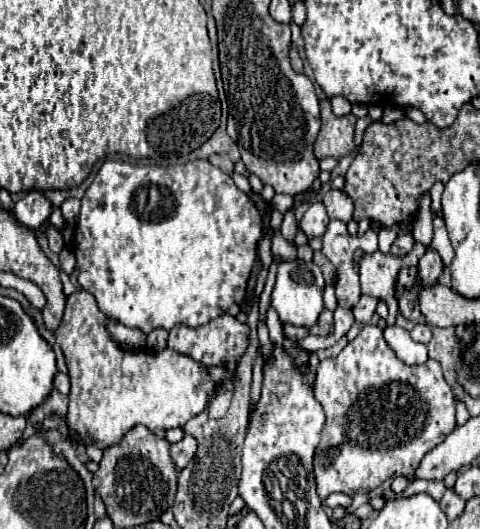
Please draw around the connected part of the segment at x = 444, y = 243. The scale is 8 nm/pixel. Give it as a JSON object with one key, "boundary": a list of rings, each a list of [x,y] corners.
{"boundary":[[[434,216],[434,240],[430,242],[430,248],[440,254],[444,266],[450,266],[450,262],[454,258],[454,250],[452,250],[446,226],[444,226],[444,222],[442,222],[440,216]]]}

